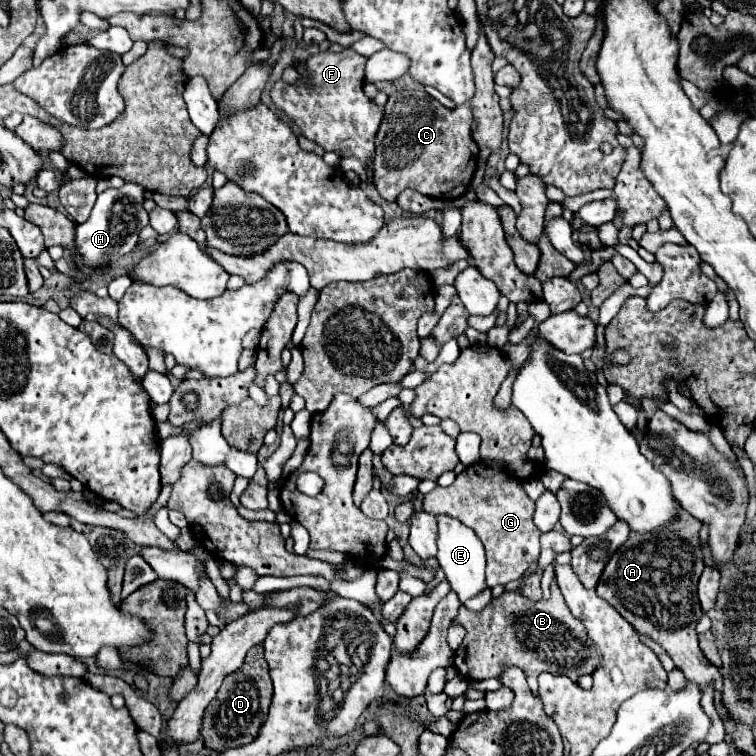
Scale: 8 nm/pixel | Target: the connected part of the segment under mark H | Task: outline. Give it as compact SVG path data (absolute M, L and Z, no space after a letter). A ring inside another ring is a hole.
M124 181L120 189L106 189L98 195L96 205L86 223L76 229L76 247L82 253L88 267L96 265L116 265L116 261L130 253L138 243L138 233L148 223L148 213L144 209L146 189L136 181Z

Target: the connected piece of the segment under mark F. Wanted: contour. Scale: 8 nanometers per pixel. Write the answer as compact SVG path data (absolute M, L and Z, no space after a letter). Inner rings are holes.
M354 49L340 53L322 51L304 61L306 75L298 75L296 83L276 81L270 91L274 107L296 125L300 135L316 141L324 151L334 151L340 157L360 159L364 169L374 159L374 141L384 115L384 107L376 105L374 99L364 93L364 63L366 57Z

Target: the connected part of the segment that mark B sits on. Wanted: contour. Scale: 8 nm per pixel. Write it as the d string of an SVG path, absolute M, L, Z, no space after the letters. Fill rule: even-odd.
M550 585L550 599L532 601L522 595L520 589L504 591L498 599L490 601L482 611L470 611L462 607L452 623L466 629L466 637L460 649L454 653L456 671L472 681L484 681L498 677L510 665L516 665L528 677L530 689L536 693L536 679L542 671L568 675L572 681L592 673L600 659L594 653L584 625L570 613L558 585Z

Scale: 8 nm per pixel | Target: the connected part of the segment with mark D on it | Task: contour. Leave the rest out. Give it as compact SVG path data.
M256 647L256 649L250 649L244 665L238 671L226 675L214 703L206 709L202 717L202 731L200 731L206 747L216 751L226 751L226 749L242 747L250 743L256 737L262 723L266 721L270 701L272 701L270 669L266 665L262 649Z

